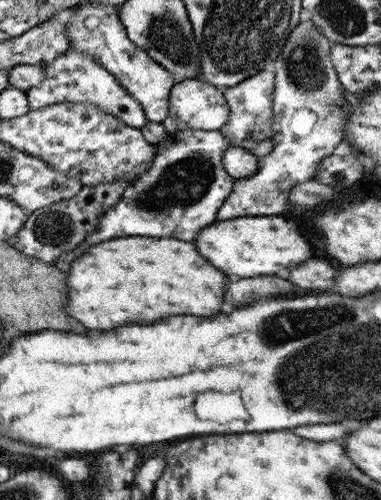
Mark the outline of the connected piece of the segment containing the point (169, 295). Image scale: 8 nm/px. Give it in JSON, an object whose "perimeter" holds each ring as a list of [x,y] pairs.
{"perimeter":[[[126,237],[126,239],[114,239],[114,241],[106,241],[102,245],[94,245],[90,247],[80,259],[74,261],[74,269],[70,269],[70,303],[66,309],[70,309],[70,313],[74,313],[74,317],[78,317],[78,321],[82,321],[82,325],[86,325],[88,329],[100,329],[100,331],[110,331],[116,327],[124,327],[124,325],[142,325],[142,323],[154,323],[156,319],[164,319],[164,317],[172,317],[172,315],[198,315],[198,317],[210,317],[210,315],[218,315],[222,309],[222,299],[224,299],[224,285],[228,283],[226,275],[222,271],[218,271],[212,263],[208,263],[196,249],[194,243],[188,241],[176,241],[176,239],[156,239],[156,237]]]}

